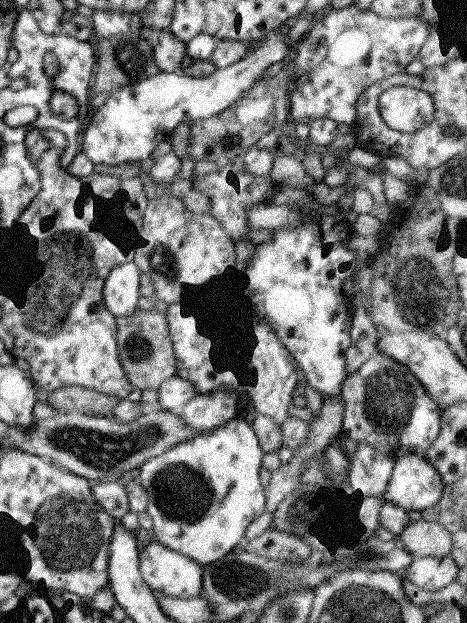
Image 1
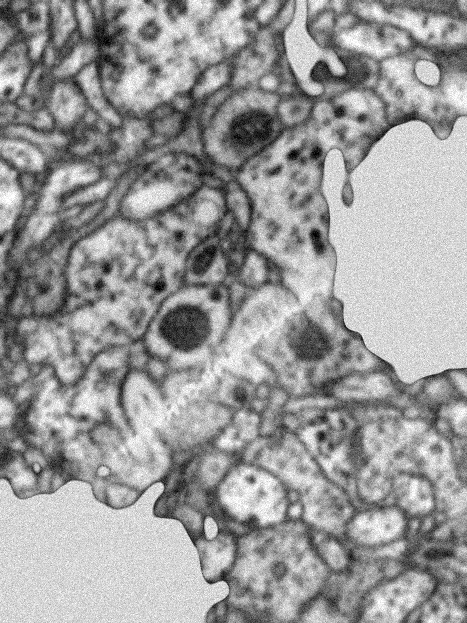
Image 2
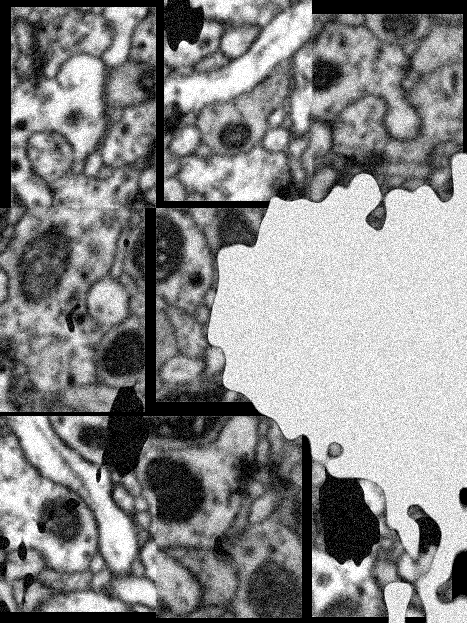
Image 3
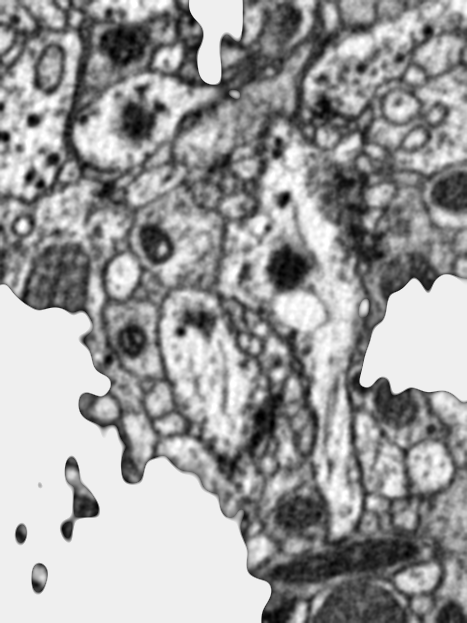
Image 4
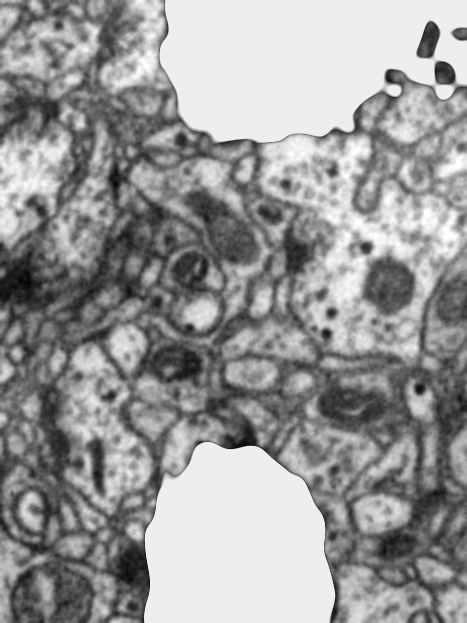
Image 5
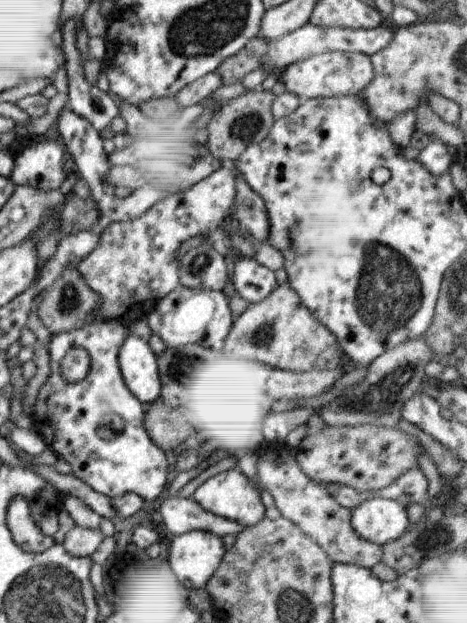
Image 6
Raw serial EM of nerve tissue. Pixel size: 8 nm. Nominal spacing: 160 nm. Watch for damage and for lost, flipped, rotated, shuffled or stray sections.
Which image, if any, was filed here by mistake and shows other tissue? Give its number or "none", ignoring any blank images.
none

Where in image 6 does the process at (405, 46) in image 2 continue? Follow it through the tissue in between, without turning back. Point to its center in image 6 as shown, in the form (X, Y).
(308, 40)

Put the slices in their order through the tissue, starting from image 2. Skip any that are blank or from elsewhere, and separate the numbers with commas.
2, 6, 5, 3, 1, 4

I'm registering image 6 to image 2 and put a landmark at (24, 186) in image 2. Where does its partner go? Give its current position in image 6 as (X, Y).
(31, 179)

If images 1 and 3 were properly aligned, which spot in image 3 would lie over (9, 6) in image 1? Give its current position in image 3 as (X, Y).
(20, 13)

